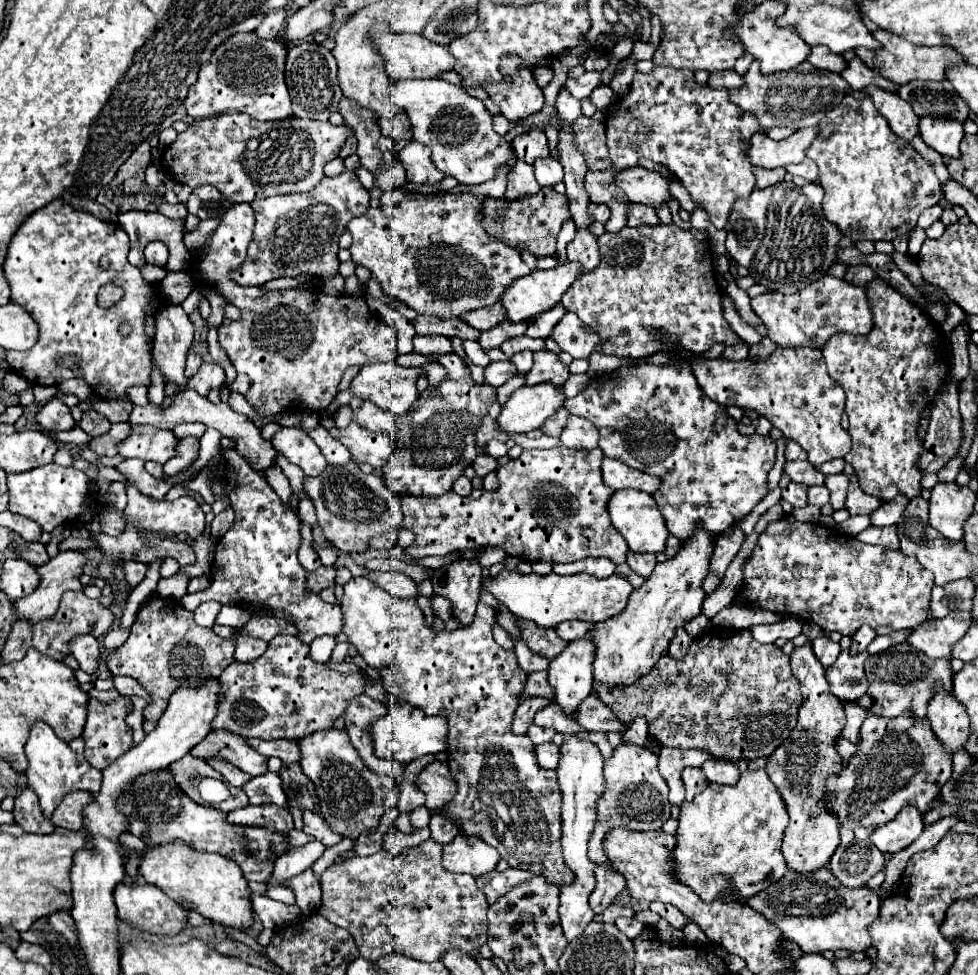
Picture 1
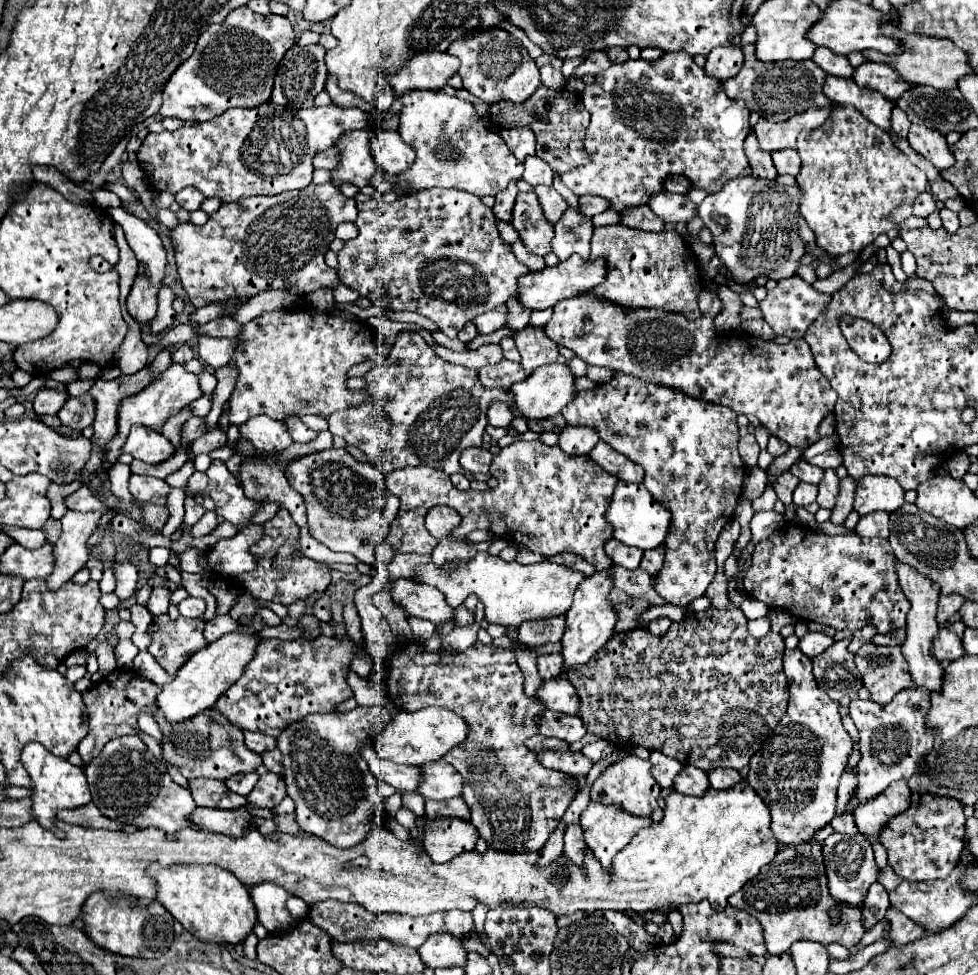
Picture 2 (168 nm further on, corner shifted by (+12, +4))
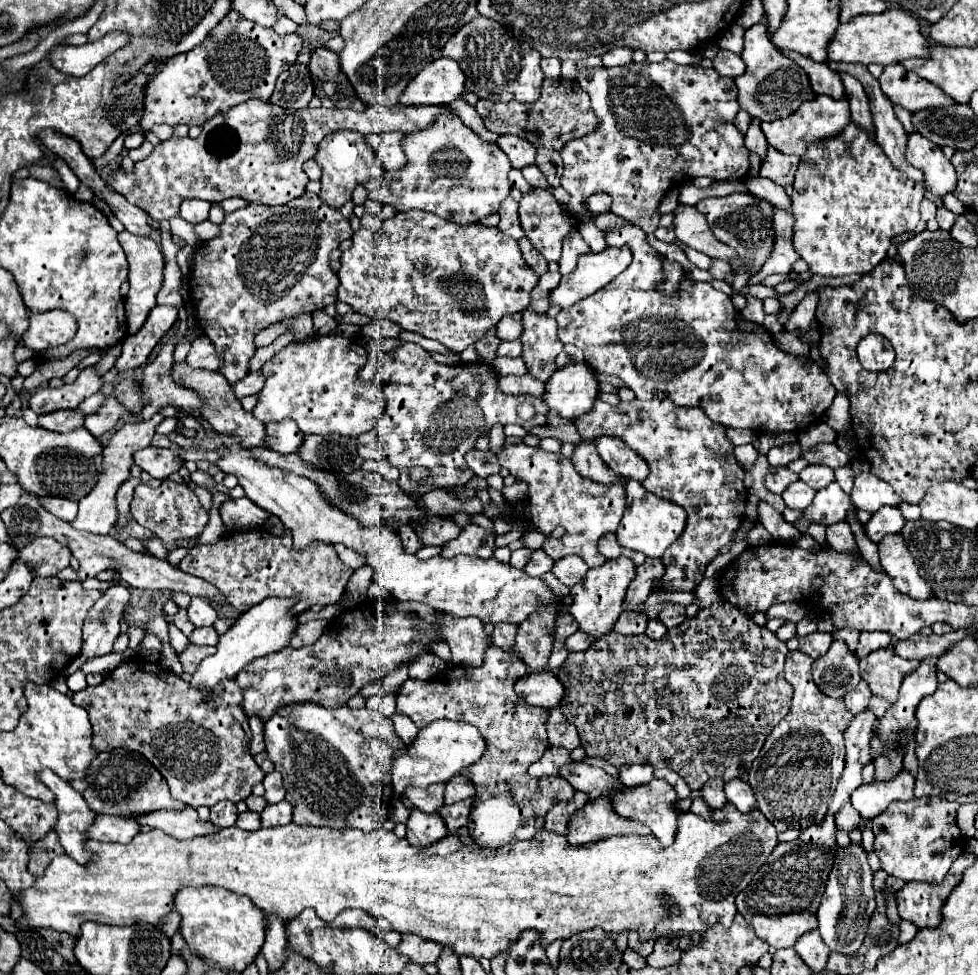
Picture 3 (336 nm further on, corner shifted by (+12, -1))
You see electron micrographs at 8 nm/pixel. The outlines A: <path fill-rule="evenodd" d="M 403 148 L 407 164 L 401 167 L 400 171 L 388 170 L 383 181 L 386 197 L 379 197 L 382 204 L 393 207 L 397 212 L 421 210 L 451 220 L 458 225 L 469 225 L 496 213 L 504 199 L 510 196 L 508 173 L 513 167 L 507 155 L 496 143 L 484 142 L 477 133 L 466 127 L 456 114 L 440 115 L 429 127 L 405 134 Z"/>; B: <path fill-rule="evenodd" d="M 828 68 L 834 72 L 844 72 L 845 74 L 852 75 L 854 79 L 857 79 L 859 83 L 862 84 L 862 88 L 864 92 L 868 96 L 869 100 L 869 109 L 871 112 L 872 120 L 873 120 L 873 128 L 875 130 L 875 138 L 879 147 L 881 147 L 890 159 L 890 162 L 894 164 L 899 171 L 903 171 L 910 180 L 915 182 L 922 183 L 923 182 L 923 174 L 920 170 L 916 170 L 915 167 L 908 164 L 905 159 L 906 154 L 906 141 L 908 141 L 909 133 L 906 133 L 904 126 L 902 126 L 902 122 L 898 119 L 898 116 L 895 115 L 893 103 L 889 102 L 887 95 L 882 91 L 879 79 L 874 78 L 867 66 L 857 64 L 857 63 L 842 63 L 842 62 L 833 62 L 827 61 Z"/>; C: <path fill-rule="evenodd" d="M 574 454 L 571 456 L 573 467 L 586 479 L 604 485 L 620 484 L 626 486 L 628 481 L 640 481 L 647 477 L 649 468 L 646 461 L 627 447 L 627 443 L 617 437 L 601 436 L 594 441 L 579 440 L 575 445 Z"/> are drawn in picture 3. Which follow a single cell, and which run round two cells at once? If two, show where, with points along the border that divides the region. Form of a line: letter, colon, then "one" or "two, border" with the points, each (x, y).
A: one
B: one
C: two, border (594, 441), (597, 453), (607, 465), (618, 474), (629, 479)

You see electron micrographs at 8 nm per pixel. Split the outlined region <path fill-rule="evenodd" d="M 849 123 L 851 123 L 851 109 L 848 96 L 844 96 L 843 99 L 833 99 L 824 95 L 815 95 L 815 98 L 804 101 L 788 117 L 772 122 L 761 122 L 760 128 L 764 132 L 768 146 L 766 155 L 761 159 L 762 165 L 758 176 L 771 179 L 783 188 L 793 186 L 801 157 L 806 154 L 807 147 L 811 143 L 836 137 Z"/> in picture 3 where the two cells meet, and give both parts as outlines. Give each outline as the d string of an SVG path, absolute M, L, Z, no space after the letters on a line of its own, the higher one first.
M815 95L815 98L809 98L800 104L800 107L788 117L772 122L761 122L760 128L769 146L785 155L803 157L811 143L836 137L849 123L851 123L851 109L848 96L844 96L843 99L833 99L824 95Z
M767 146L758 176L771 179L774 183L786 188L793 186L795 174L800 166L801 157L785 155L772 146Z

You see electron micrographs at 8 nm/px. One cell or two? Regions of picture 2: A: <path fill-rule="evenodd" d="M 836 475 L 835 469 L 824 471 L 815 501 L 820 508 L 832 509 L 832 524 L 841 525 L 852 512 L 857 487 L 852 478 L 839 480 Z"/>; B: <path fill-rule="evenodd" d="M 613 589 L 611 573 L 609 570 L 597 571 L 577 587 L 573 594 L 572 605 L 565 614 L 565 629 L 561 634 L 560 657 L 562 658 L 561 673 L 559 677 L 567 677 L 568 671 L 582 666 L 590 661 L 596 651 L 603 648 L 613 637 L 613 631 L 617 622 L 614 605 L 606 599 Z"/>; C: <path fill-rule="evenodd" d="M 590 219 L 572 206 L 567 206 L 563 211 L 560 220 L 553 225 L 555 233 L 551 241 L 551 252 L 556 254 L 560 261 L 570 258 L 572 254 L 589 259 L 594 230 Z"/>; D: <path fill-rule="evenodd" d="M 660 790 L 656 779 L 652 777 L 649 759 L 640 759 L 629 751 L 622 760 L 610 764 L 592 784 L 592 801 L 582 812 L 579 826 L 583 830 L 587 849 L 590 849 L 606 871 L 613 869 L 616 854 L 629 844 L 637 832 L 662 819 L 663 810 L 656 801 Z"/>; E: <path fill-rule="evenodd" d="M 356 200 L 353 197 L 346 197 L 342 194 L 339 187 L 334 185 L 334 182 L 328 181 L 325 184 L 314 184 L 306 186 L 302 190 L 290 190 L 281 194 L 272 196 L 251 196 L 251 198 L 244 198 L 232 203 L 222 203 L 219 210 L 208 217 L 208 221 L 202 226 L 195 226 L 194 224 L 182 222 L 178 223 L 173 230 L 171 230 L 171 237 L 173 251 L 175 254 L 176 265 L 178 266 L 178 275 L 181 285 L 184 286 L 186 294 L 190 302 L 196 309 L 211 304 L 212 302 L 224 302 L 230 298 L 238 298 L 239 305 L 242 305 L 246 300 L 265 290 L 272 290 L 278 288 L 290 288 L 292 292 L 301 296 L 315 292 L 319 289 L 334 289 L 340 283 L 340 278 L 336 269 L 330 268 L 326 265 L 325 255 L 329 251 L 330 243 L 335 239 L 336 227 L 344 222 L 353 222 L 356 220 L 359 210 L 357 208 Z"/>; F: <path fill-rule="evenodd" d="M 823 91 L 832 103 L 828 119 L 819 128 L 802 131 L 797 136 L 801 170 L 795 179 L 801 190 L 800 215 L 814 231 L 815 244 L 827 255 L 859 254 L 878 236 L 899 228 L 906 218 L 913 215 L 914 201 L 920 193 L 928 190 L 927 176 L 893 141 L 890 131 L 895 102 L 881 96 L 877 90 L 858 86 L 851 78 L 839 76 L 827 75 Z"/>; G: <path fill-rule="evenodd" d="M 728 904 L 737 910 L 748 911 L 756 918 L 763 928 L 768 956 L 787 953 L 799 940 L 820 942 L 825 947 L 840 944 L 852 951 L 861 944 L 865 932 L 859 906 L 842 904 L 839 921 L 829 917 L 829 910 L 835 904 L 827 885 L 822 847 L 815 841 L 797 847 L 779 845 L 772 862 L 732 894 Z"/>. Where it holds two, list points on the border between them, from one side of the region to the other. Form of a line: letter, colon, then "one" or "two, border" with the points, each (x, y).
A: two, border (841, 480), (838, 492), (835, 495), (835, 503), (830, 508)
B: one
C: one
D: two, border (592, 801), (613, 804), (632, 815), (649, 817), (653, 822)
E: one
F: two, border (832, 104), (851, 105), (869, 121), (889, 132)
G: one

